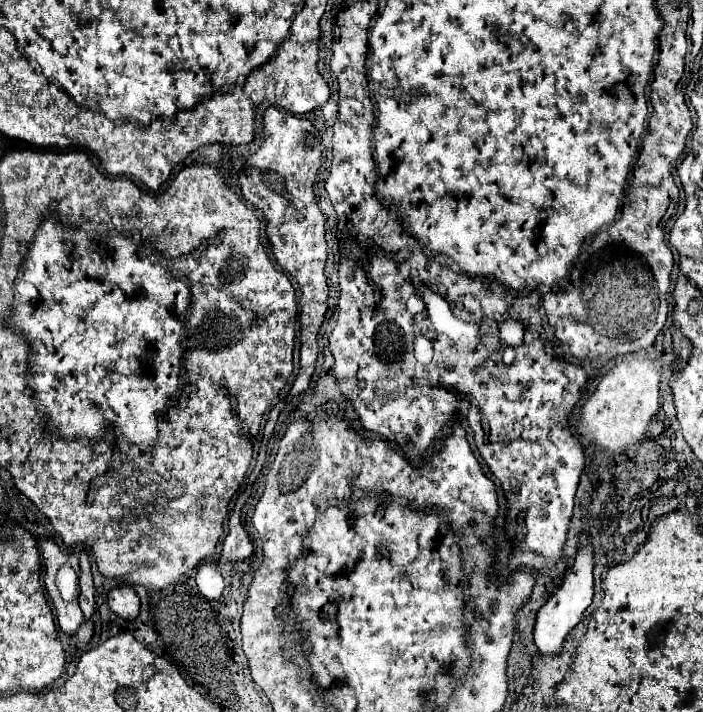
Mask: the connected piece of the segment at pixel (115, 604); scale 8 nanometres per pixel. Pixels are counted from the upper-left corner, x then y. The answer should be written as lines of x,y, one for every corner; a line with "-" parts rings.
131,586
113,588
109,592
109,608
117,616
133,622
139,616
139,598
137,598
137,594
135,594
135,590

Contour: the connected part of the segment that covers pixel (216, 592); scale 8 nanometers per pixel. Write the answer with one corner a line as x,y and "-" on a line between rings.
203,562
199,568
197,568
197,588
199,592
207,598
207,600
219,600
221,594
223,594
223,588
225,588
225,582
223,582
223,576
219,572
219,566
215,562

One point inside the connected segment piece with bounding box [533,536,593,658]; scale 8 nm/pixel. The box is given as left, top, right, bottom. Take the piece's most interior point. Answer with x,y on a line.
565,608

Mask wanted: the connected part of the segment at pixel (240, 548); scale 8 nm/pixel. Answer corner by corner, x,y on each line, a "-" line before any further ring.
248,481
247,488
244,492
249,494
240,494
237,498
239,502
235,503
235,506
229,516
227,536
223,540
223,552
221,552
218,564
225,563
227,561
243,561
247,560
251,554
253,554
253,546
251,546
251,540
243,526
241,520
241,512
244,504
251,495
253,482

